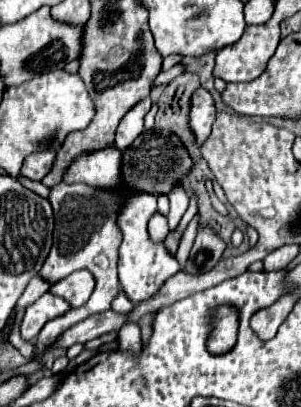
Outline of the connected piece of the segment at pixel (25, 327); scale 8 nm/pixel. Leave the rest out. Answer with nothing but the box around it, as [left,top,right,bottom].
[21,292,69,340]

